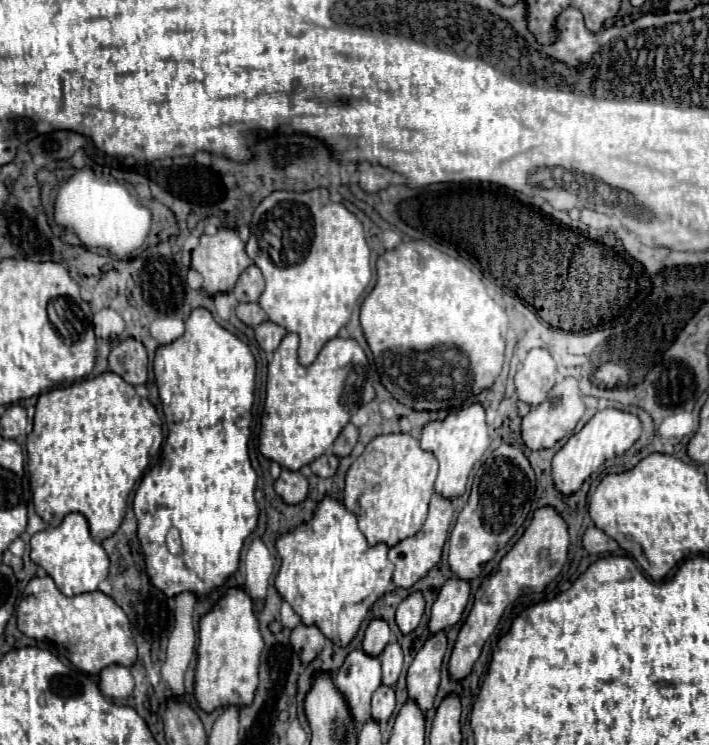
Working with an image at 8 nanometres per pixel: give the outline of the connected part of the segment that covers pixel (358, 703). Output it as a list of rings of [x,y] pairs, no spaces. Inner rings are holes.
[[[363,650],[349,652],[343,666],[335,674],[335,686],[347,700],[347,708],[357,726],[363,726],[363,720],[369,716],[371,696],[375,688],[381,686],[379,658],[367,656]]]

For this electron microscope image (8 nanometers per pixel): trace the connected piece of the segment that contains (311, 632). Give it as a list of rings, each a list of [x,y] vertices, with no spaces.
[[[299,624],[291,632],[291,646],[295,648],[297,656],[301,658],[301,662],[305,666],[321,652],[321,648],[325,646],[325,642],[327,642],[327,638],[315,626]]]

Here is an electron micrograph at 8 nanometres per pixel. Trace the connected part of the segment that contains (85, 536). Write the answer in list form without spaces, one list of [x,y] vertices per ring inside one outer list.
[[[67,514],[61,526],[47,528],[31,538],[31,560],[41,566],[57,584],[65,596],[77,596],[85,592],[95,592],[97,584],[109,574],[109,558],[101,544],[93,542],[89,526],[83,514]]]

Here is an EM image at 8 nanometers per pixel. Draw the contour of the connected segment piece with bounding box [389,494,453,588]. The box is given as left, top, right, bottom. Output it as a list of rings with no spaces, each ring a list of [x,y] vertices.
[[[433,494],[433,500],[429,504],[429,516],[421,528],[419,534],[413,538],[405,538],[397,546],[389,548],[389,560],[395,564],[395,574],[393,574],[393,584],[399,588],[411,588],[415,582],[427,576],[427,572],[439,564],[441,552],[449,534],[449,524],[453,516],[453,504],[449,500],[443,500],[439,494]]]

